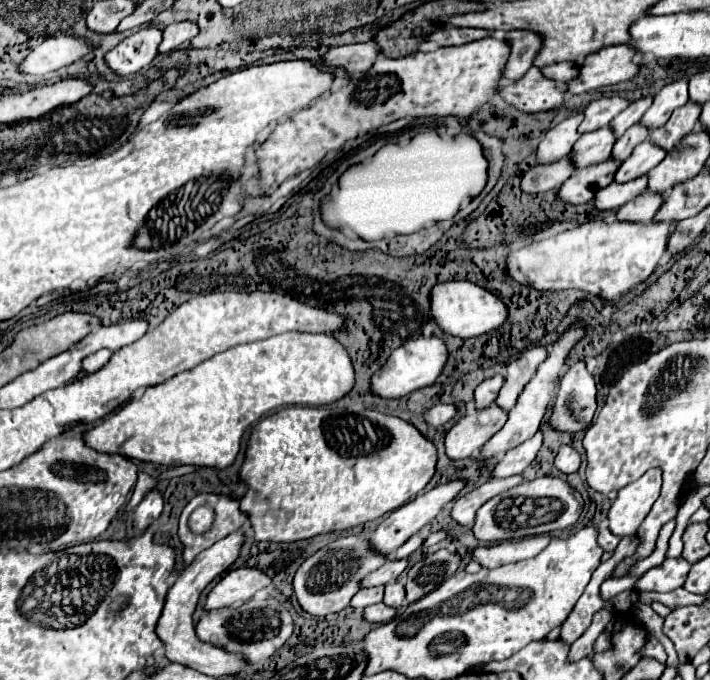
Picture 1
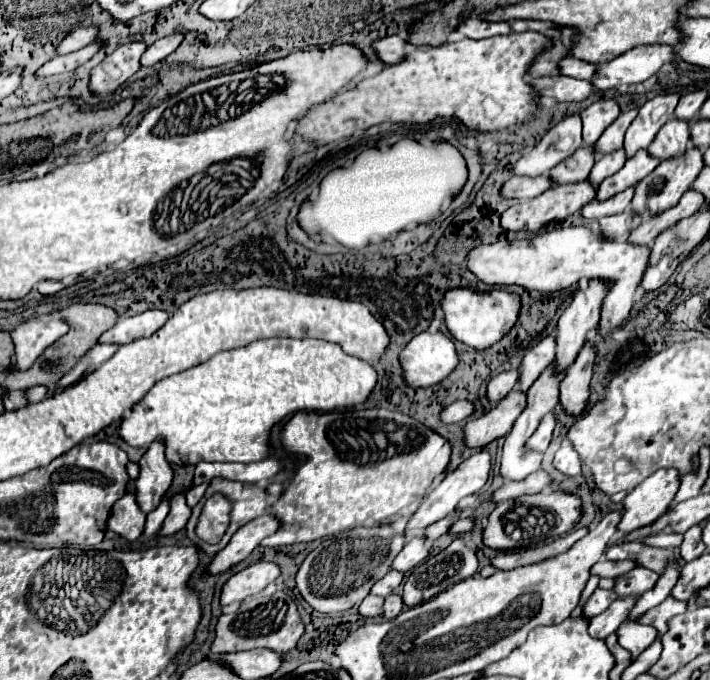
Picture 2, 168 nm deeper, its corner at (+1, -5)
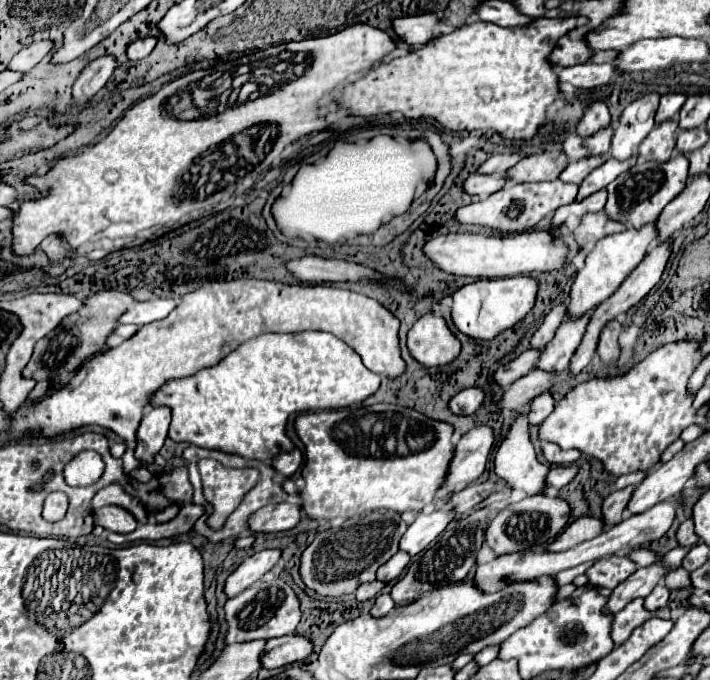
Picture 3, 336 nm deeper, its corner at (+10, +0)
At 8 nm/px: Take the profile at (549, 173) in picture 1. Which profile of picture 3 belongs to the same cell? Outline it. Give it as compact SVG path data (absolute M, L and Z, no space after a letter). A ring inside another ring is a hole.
M471 174L467 178L467 182L463 184L463 188L469 194L477 194L481 198L487 198L487 196L495 194L497 190L501 190L505 184L507 184L505 176L497 176L497 174Z

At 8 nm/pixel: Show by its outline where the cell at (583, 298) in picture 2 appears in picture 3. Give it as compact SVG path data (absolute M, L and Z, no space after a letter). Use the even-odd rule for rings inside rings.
M655 222L645 224L643 228L629 226L625 232L605 236L603 240L599 240L597 246L593 248L593 252L587 256L583 270L577 272L577 278L571 286L571 292L569 292L569 298L567 298L567 316L565 316L565 320L581 318L589 310L599 306L603 300L607 300L621 286L621 282L637 268L637 264L643 260L645 252L649 250L651 244L655 244L655 240L657 240Z

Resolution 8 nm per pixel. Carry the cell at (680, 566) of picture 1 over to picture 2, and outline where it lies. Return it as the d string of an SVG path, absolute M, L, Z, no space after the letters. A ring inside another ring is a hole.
M634 567L632 571L620 575L614 579L614 593L620 597L626 595L642 595L644 591L652 589L654 583L658 581L658 575L650 569L642 569L642 567Z

